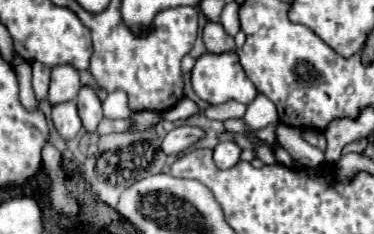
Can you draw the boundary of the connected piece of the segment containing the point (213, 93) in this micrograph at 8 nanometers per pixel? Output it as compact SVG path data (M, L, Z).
M234 50L222 52L222 54L212 54L212 52L202 54L190 72L190 82L192 82L192 90L196 92L196 96L208 104L222 104L228 100L236 100L236 102L247 105L258 95L256 87L248 80L238 60L238 54Z

